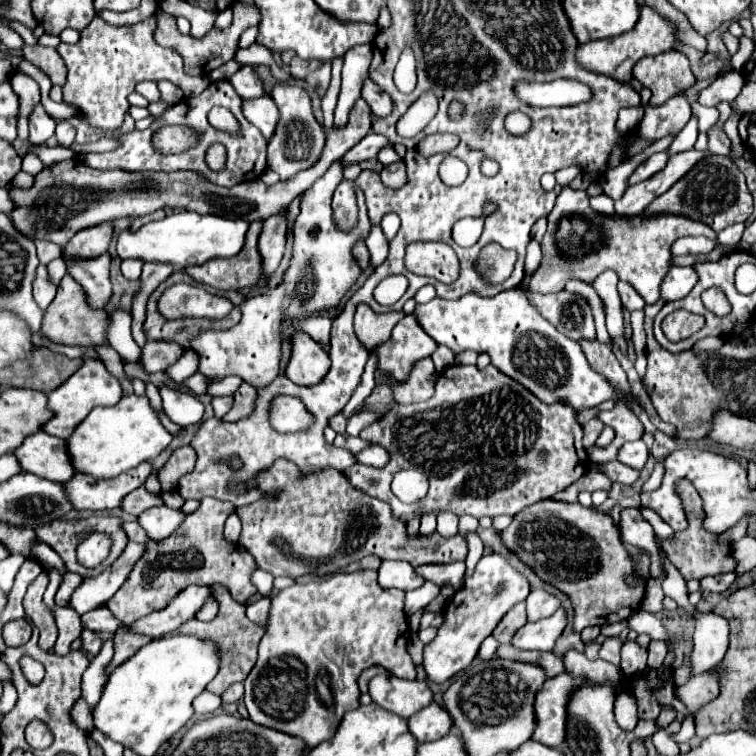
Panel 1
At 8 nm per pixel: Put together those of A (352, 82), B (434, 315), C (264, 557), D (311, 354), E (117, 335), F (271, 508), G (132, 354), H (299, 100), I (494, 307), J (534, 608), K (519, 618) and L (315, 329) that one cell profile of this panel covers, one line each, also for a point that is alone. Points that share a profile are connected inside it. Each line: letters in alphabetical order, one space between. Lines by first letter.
A
B I
C F
D
E G
H
J
K
L

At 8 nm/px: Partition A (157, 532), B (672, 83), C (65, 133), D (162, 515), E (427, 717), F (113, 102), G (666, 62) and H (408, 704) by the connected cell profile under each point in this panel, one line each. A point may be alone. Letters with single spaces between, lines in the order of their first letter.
A D
B G
C
E
F
H

